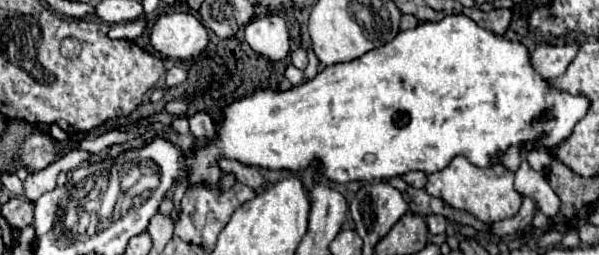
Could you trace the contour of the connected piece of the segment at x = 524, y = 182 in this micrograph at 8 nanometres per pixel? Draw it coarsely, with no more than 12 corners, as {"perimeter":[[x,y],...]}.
{"perimeter":[[520,150],[522,164],[514,188],[532,198],[546,216],[554,216],[560,198],[542,172],[534,172]]}

